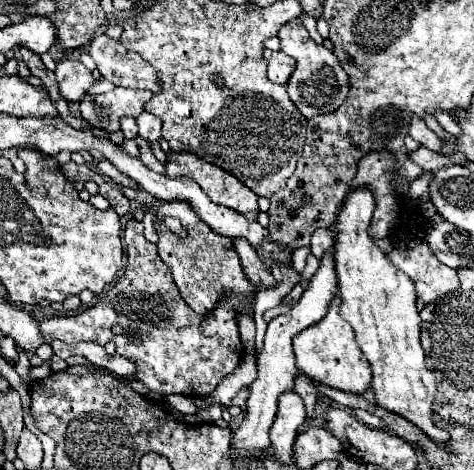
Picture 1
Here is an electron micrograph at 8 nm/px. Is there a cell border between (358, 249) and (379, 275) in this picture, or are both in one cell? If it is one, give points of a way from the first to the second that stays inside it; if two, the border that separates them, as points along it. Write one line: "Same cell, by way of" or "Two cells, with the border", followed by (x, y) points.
Same cell, by way of (368, 265)

